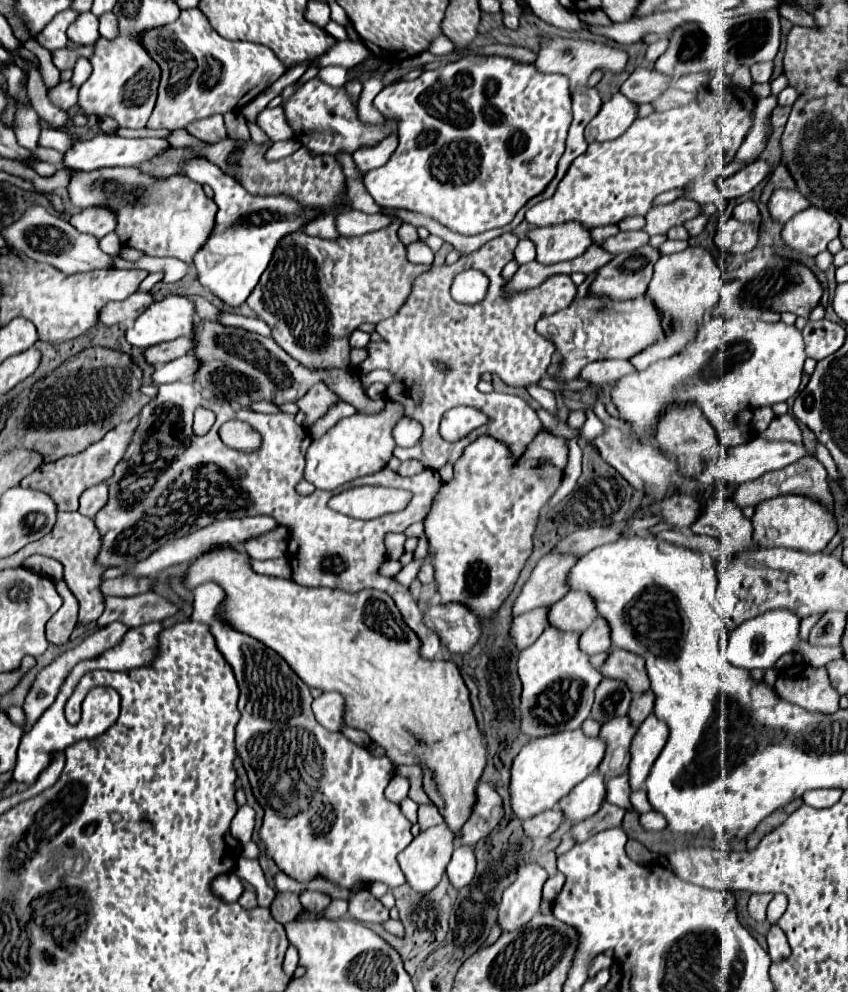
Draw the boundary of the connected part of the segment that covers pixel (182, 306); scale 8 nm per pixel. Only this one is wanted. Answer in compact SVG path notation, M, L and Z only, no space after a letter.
M168 296L154 302L140 318L128 326L126 340L140 348L176 340L196 328L194 302L186 296Z

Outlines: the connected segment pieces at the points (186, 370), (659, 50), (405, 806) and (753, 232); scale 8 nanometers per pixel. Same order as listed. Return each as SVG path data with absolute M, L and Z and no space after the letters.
M186 354L182 358L176 358L164 366L158 366L154 372L154 384L166 384L166 382L178 382L178 380L192 380L192 376L202 366L200 358L196 354Z
M662 38L662 40L654 42L652 46L648 46L648 50L646 50L646 60L648 60L648 62L654 62L660 54L664 54L666 46L668 46L668 38Z
M406 798L406 800L400 802L400 808L402 808L402 814L414 824L414 822L416 822L416 810L418 810L418 804L416 804L414 800Z
M728 218L720 230L720 248L732 254L750 252L758 244L758 228L752 222L740 222L736 218Z

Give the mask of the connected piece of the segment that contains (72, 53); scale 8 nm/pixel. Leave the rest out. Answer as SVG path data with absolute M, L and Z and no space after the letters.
M95 44L86 45L78 48L62 48L62 50L54 50L52 52L52 62L58 70L73 69L76 58L84 56L88 59L93 55Z

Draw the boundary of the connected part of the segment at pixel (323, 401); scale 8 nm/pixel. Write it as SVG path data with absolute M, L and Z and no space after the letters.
M306 394L304 400L300 400L300 402L296 402L296 404L298 404L298 408L306 414L304 426L310 430L312 424L314 424L318 418L322 418L322 416L328 412L330 406L334 406L334 404L338 404L338 402L340 402L340 398L336 398L336 394Z

